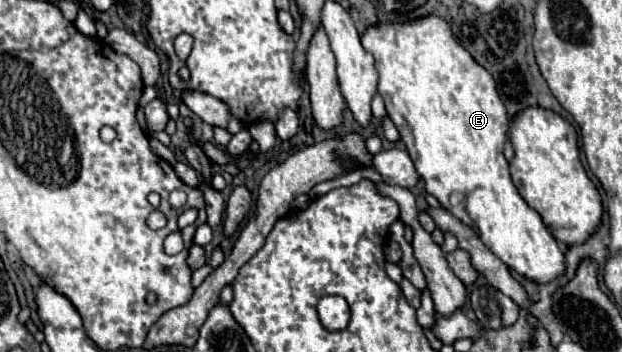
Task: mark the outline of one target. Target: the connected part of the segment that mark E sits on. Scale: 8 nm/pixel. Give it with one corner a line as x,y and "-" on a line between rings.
428,16
428,18
422,18
422,20
414,20
414,22
408,22
408,24
384,24
384,26
376,26
376,28
368,28
366,34
362,34
362,46
366,52
370,52
374,56
374,66
380,74
380,82
378,82
378,92
380,96
384,98
384,104
386,104
386,110
388,110
388,116
390,120
396,124
400,136
402,136
402,142
416,166
416,172
420,174
420,178
424,180
426,184
426,192
432,194
446,210
450,210
460,222
464,224
470,224
472,228
476,228
476,232
480,232
480,240
514,272
518,272
520,276
536,282
536,284
548,284
556,278
560,278
564,274
564,254
558,246
558,242
554,240
554,236
550,234
550,230
542,224
542,218
538,216
536,210
532,210
524,198
518,194
512,178
510,178
510,168
508,168
508,160
504,158
504,142
508,138
508,114
506,114
506,108
496,92
496,84
492,80
492,76
488,74
488,70
484,70
458,42
456,38
452,38
452,32
450,32
450,26
446,20
442,18
436,18
436,16

